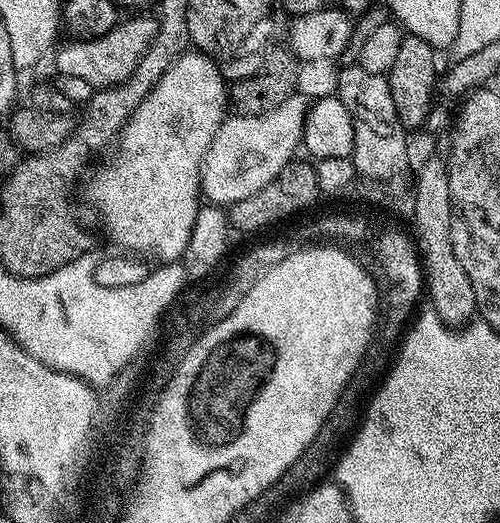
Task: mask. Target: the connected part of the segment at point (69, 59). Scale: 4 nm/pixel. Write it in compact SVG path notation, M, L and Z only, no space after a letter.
M154 16L135 17L132 21L120 20L119 24L113 27L113 31L97 39L88 41L71 39L68 40L68 45L60 44L54 50L53 62L55 61L60 74L78 75L79 78L85 79L85 83L91 85L92 90L108 89L111 85L119 85L123 81L128 81L133 75L141 55L145 55L145 51L153 43L158 26L158 20Z

